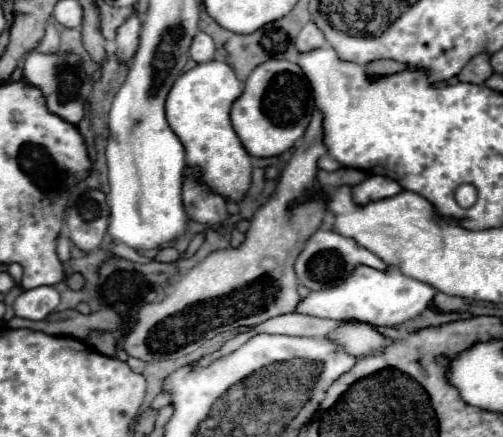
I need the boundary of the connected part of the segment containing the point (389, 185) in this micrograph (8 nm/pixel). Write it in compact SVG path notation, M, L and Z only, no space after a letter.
M368 176L362 184L354 186L354 200L358 204L366 204L370 200L382 200L382 198L390 198L398 192L402 192L402 188L398 188L396 180L390 180L388 176Z

